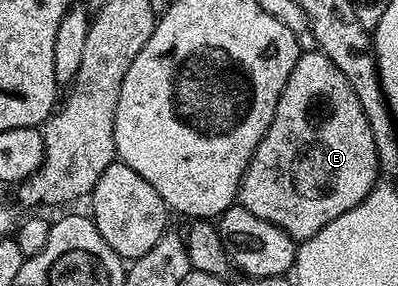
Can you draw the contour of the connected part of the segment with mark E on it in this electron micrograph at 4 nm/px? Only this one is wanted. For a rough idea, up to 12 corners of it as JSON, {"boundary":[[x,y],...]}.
{"boundary":[[303,52],[238,201],[298,243],[380,181],[340,67]]}

